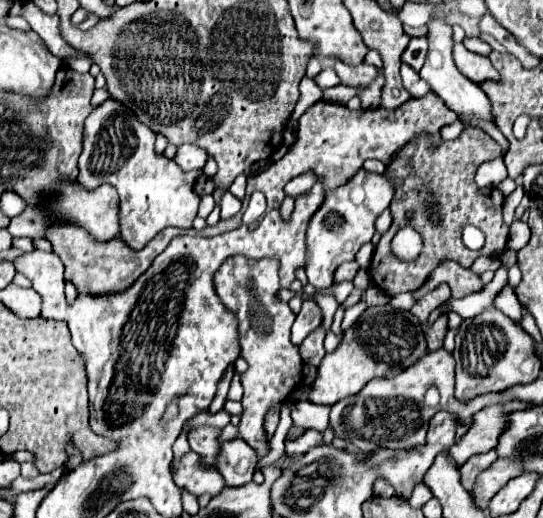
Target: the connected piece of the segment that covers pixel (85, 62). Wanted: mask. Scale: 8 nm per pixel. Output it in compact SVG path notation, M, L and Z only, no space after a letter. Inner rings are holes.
M64 58L64 64L76 72L88 72L92 66L90 58Z

